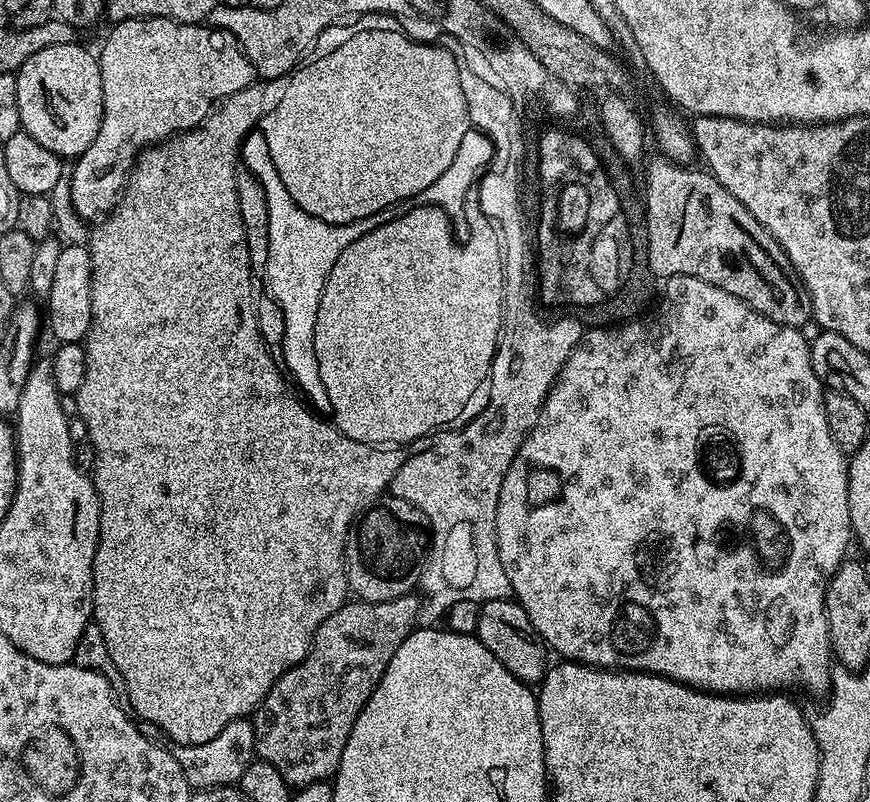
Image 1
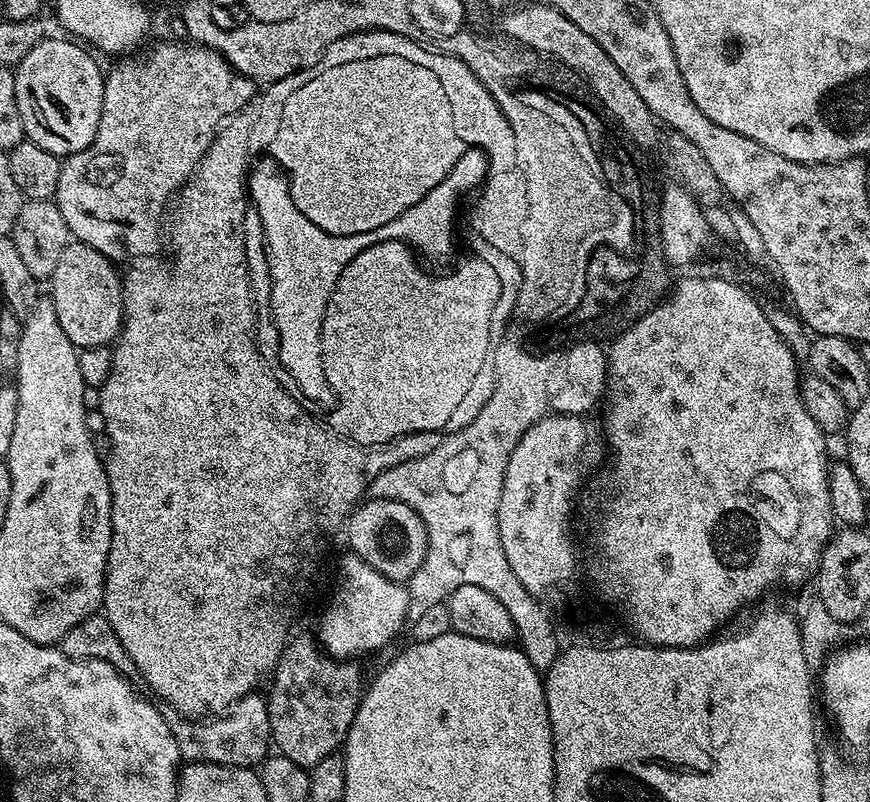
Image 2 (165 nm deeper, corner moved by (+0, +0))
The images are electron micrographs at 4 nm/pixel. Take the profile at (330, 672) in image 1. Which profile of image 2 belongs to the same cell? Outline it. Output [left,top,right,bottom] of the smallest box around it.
[266,636,366,770]

